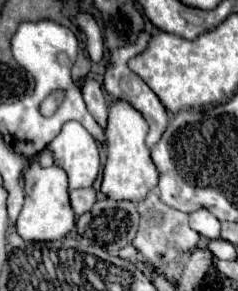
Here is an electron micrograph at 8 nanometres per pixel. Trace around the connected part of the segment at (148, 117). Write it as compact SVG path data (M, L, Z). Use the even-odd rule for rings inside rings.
M141 31L139 35L137 35L137 41L135 43L131 43L131 45L127 45L127 47L119 47L119 49L115 49L113 51L113 55L111 55L111 61L113 61L113 65L107 69L107 73L105 73L105 77L103 77L103 87L105 87L105 91L113 97L113 99L121 99L121 101L127 101L133 109L137 109L143 117L145 117L145 121L149 123L149 135L147 135L147 147L153 147L159 139L161 139L161 135L163 135L163 131L167 129L167 121L169 121L169 115L167 115L167 111L165 111L165 107L161 105L161 101L159 101L159 97L147 87L147 83L139 77L139 75L135 75L129 67L127 67L127 61L131 59L131 57L135 57L135 55L139 55L141 51L145 51L145 47L147 47L147 43L149 43L149 39L151 39L151 35L149 33L145 33L145 31Z

